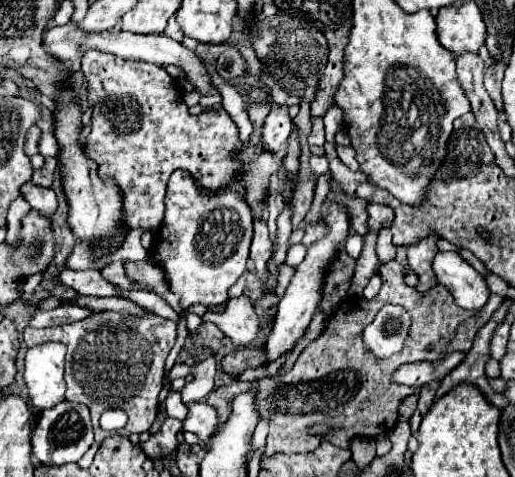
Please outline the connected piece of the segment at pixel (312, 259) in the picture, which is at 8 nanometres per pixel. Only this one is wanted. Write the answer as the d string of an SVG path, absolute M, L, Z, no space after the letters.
M331 204L331 212L327 212L327 226L329 226L329 234L327 240L319 240L319 244L313 244L307 250L305 260L297 266L297 274L293 276L283 300L279 302L279 310L273 322L273 330L267 338L267 362L273 362L275 358L279 358L283 352L291 350L295 346L295 342L305 334L305 328L309 326L313 314L317 312L317 304L319 304L319 272L323 272L323 264L327 264L327 260L331 260L331 256L335 256L335 248L341 248L341 242L349 236L345 230L349 228L349 216L347 212L343 212L343 208L339 208L337 204Z

